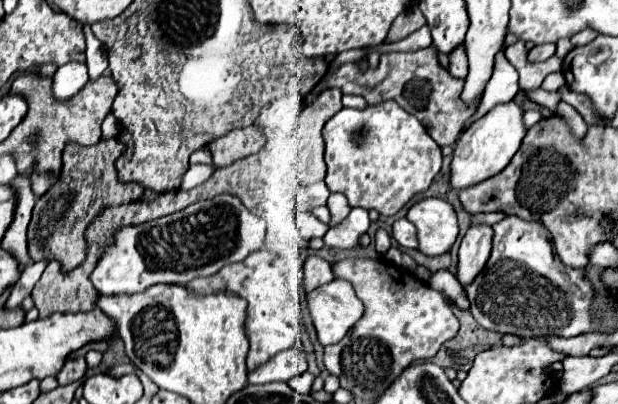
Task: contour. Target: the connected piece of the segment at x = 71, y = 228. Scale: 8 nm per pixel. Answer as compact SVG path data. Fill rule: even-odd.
M101 139L95 145L83 147L79 143L67 143L61 155L61 177L59 181L37 199L31 225L27 229L27 245L29 257L33 261L41 259L57 259L63 271L75 269L85 257L85 227L91 217L99 215L109 205L121 205L129 201L141 199L145 187L133 181L121 183L117 181L115 161L125 151L125 145L119 139ZM51 247L51 253L49 253Z

